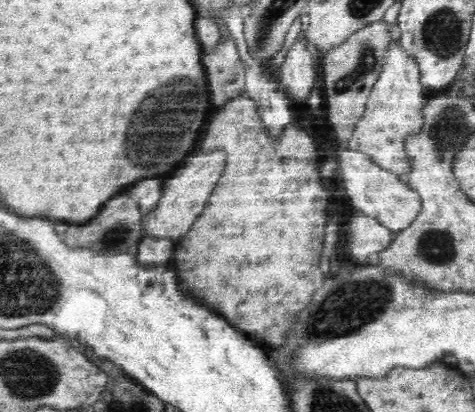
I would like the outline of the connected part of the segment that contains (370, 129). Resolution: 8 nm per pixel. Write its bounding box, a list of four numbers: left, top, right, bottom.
[346,41,428,175]

